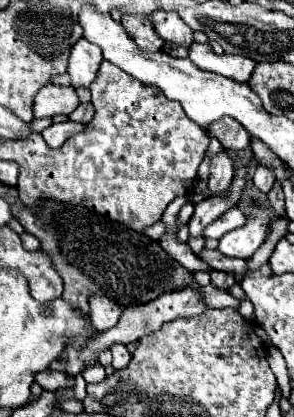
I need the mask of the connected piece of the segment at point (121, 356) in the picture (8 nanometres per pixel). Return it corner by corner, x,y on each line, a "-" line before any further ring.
114,344
114,348
110,348
110,350
112,350
112,356
114,356
114,360
112,360
112,368
114,368
114,370
122,370
122,368
126,368
128,362
130,362
130,352
126,350
126,346
122,346
122,344

